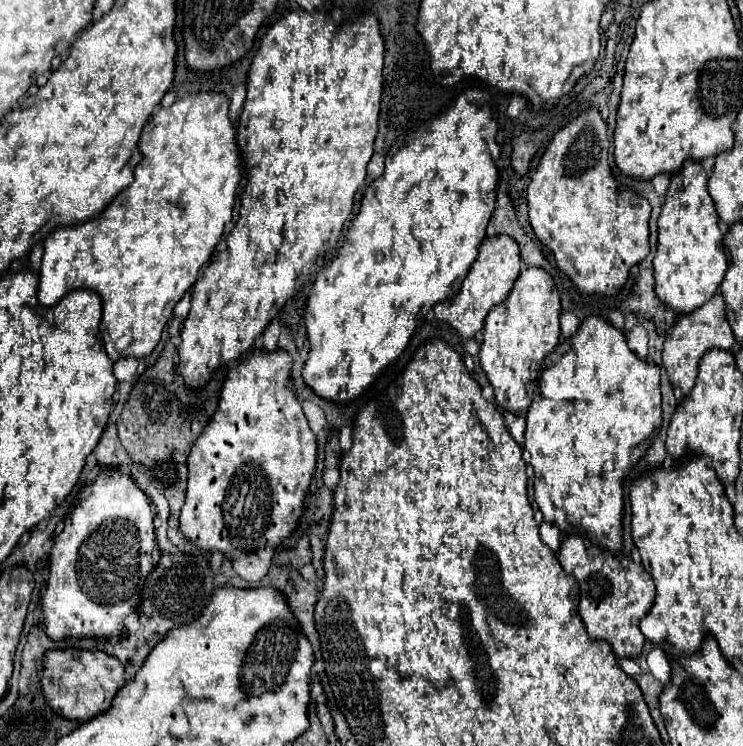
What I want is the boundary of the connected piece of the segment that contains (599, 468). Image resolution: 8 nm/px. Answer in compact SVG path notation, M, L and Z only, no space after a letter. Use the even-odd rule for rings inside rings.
M587 318L573 338L561 340L545 358L537 378L533 404L527 412L525 450L531 454L535 470L535 502L543 512L543 522L559 530L587 530L613 556L623 552L623 480L647 454L651 436L661 428L659 368L639 360L625 342L625 334L603 318Z

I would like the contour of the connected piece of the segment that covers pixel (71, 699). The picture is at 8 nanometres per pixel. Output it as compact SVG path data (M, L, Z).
M49 650L43 660L43 696L47 704L59 716L75 722L87 722L97 714L103 714L111 708L111 702L117 690L125 684L123 664L103 652L89 650Z

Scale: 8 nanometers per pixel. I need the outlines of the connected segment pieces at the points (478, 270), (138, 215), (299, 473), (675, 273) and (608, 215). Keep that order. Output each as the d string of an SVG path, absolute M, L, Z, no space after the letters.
M507 236L485 238L483 244L479 246L479 256L475 264L471 266L467 278L463 280L459 294L455 294L455 298L449 298L447 302L439 302L433 308L435 318L453 326L461 334L461 338L465 340L475 338L475 334L483 330L483 322L489 310L493 306L499 306L503 298L509 296L519 274L521 274L521 258L519 258L519 246L515 244L515 240Z
M197 94L197 96L187 96L181 98L177 102L173 102L171 108L161 108L153 114L153 120L145 124L139 144L137 144L143 152L141 162L135 168L135 180L119 194L115 196L115 200L93 220L81 224L81 226L69 226L69 228L61 228L55 230L47 236L45 240L45 252L41 258L41 268L39 268L39 286L37 286L37 298L41 306L55 306L57 302L63 300L65 294L69 294L71 290L79 290L79 288L89 288L93 292L97 292L103 300L103 318L101 318L101 338L103 338L103 346L107 356L117 362L121 358L135 358L141 360L145 356L149 356L153 352L153 348L157 346L161 332L167 324L167 320L171 318L171 312L175 308L175 304L183 298L185 292L189 292L199 276L199 270L209 264L209 258L213 254L213 248L217 246L217 242L221 240L225 226L231 222L233 216L233 204L235 204L235 194L237 194L237 186L241 182L243 170L241 170L241 158L239 158L239 150L235 144L235 130L233 124L229 120L229 100L223 94Z
M253 350L237 366L231 366L221 390L219 406L203 434L193 444L187 466L189 484L179 516L181 534L203 552L221 552L229 560L251 554L259 548L281 546L291 538L305 512L305 496L315 472L317 442L309 422L289 384L291 356L283 350L261 354Z
M691 162L671 178L665 194L665 204L659 214L659 242L653 258L655 268L655 294L677 316L699 310L709 298L715 296L727 270L727 256L723 248L723 234L715 206L707 192L709 176L701 164Z
M589 108L553 136L527 186L529 220L535 236L553 252L557 266L571 278L577 292L589 296L615 296L625 286L629 270L649 254L647 226L651 206L643 196L635 192L633 196L623 194L617 188L607 164L607 148L607 124L595 108Z

